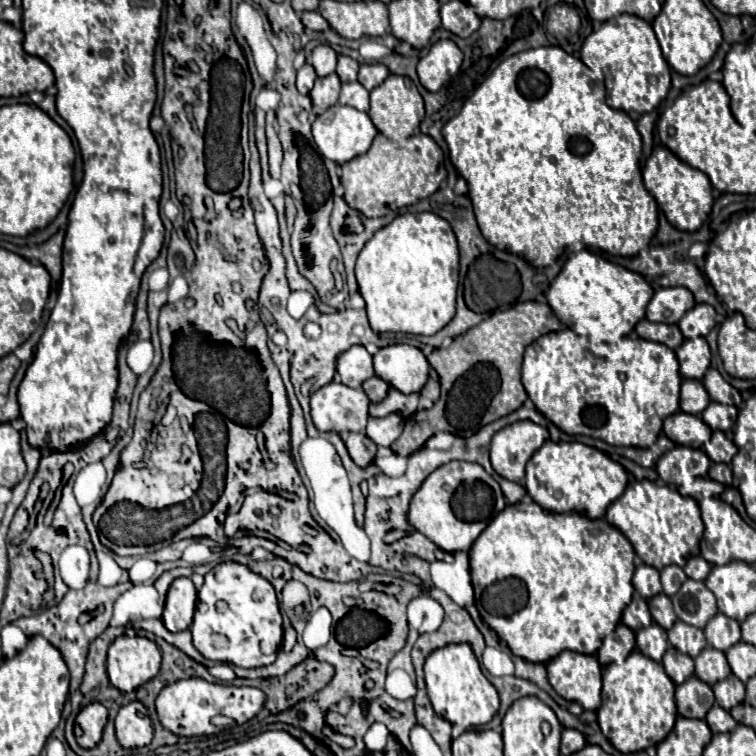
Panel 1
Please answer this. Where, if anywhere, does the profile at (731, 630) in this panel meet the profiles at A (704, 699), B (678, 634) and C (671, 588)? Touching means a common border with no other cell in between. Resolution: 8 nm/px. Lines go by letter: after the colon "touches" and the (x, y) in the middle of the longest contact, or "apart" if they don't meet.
A: apart
B: touches (704, 636)
C: apart

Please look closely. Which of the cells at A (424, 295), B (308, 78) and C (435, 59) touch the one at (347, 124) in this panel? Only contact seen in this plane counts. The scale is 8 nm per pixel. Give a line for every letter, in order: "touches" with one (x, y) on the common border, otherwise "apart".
A: apart
B: apart
C: apart

